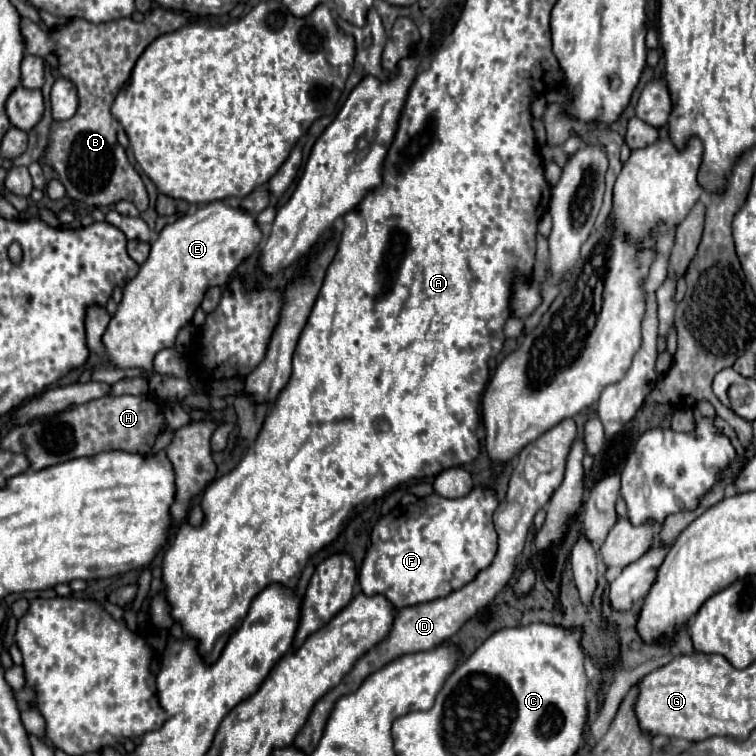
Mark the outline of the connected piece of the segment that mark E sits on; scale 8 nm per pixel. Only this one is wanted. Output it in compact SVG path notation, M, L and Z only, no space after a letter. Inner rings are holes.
M213 201L201 205L195 213L179 217L175 223L169 223L159 233L157 241L151 243L151 253L147 261L139 267L137 275L131 277L123 287L123 299L117 305L115 315L111 317L105 333L103 333L103 347L107 365L117 369L151 369L153 357L157 351L173 347L179 329L193 319L195 309L201 305L205 289L211 285L225 285L231 273L247 259L253 249L261 243L263 235L255 223L255 217L245 213L237 207L227 207L223 201Z

